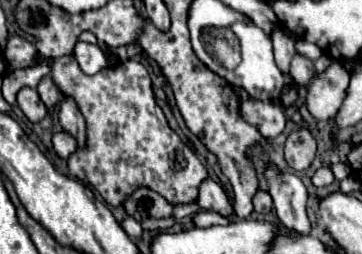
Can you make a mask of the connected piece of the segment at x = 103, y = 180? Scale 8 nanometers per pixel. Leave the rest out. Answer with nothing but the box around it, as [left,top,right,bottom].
[40,56,208,206]

